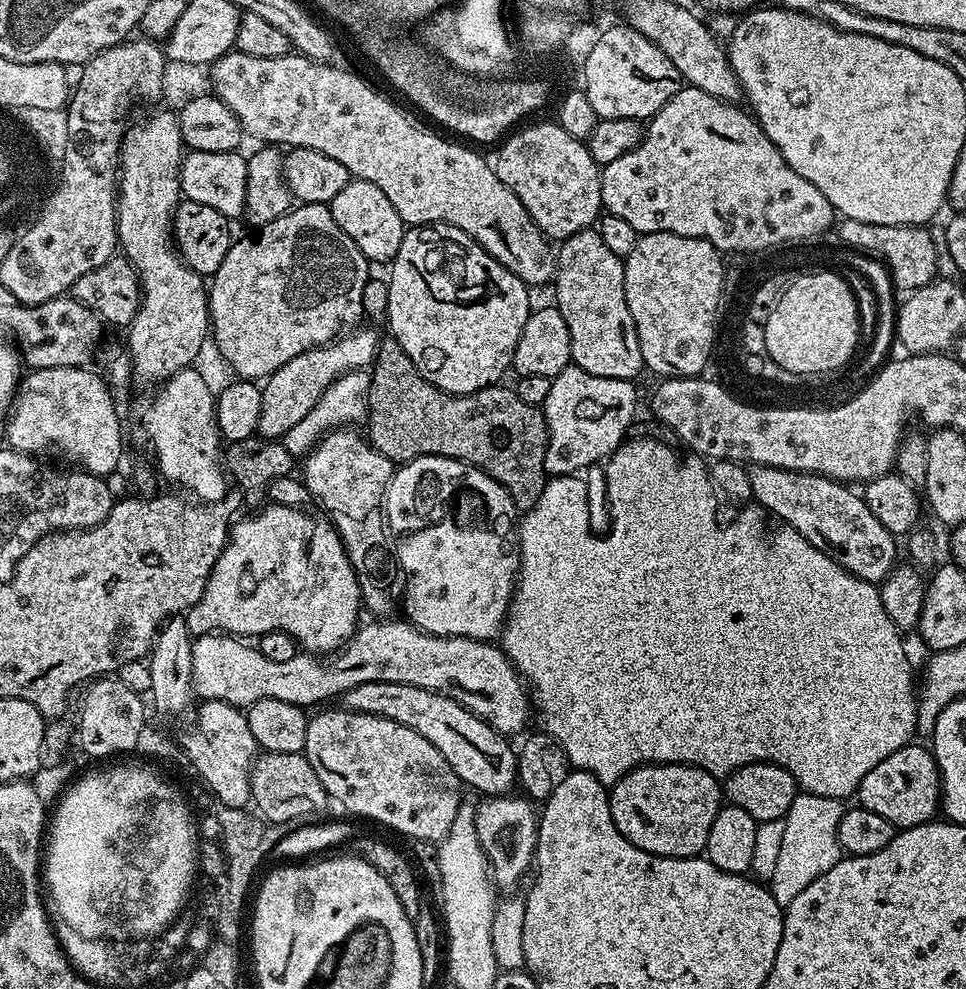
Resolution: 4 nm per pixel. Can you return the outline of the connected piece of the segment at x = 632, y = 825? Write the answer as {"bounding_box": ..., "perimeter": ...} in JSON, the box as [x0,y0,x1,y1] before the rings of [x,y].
{"bounding_box":[608,764,722,858],"perimeter":[[[643,764],[611,785],[608,805],[614,826],[634,846],[659,856],[690,858],[707,849],[710,826],[722,807],[722,784],[693,764]]]}

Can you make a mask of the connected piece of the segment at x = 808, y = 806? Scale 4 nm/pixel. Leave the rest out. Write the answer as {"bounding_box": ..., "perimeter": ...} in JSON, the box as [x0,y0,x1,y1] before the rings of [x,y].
{"bounding_box":[768,792,844,908],"perimeter":[[[798,792],[784,816],[785,831],[777,866],[768,881],[768,889],[778,904],[785,908],[808,886],[821,877],[842,858],[842,849],[837,838],[838,824],[844,817],[843,801],[825,798],[822,795]]]}

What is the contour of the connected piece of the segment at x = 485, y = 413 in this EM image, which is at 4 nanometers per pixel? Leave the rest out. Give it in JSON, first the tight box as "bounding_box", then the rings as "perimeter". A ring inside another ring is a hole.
{"bounding_box":[367,339,548,510],"perimeter":[[[381,339],[380,349],[370,368],[370,382],[367,439],[386,458],[397,465],[407,464],[419,456],[445,456],[451,460],[460,460],[480,468],[494,482],[498,482],[510,494],[517,509],[527,510],[538,502],[546,483],[544,459],[547,456],[548,432],[543,411],[535,404],[522,402],[511,387],[489,386],[476,392],[467,392],[465,396],[455,396],[452,392],[443,392],[434,386],[414,366],[412,359],[402,350],[397,340]]]}

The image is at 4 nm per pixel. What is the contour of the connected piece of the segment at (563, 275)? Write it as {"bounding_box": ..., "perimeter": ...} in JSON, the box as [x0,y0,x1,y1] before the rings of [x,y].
{"bounding_box":[554,228,645,381],"perimeter":[[[583,228],[578,234],[566,238],[556,252],[556,300],[554,306],[566,318],[570,329],[570,354],[572,364],[587,373],[601,378],[616,378],[635,381],[639,372],[645,371],[642,350],[638,346],[638,330],[634,318],[630,318],[630,306],[626,306],[624,285],[624,260],[602,242],[602,234],[595,228]]]}

